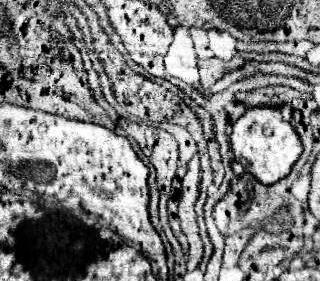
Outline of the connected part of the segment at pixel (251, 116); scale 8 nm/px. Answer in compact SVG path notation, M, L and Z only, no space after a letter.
M276 107L246 109L246 113L232 125L230 147L232 147L234 159L242 163L244 169L264 185L272 185L282 177L286 177L302 153L300 135L290 123L282 121L282 115Z

